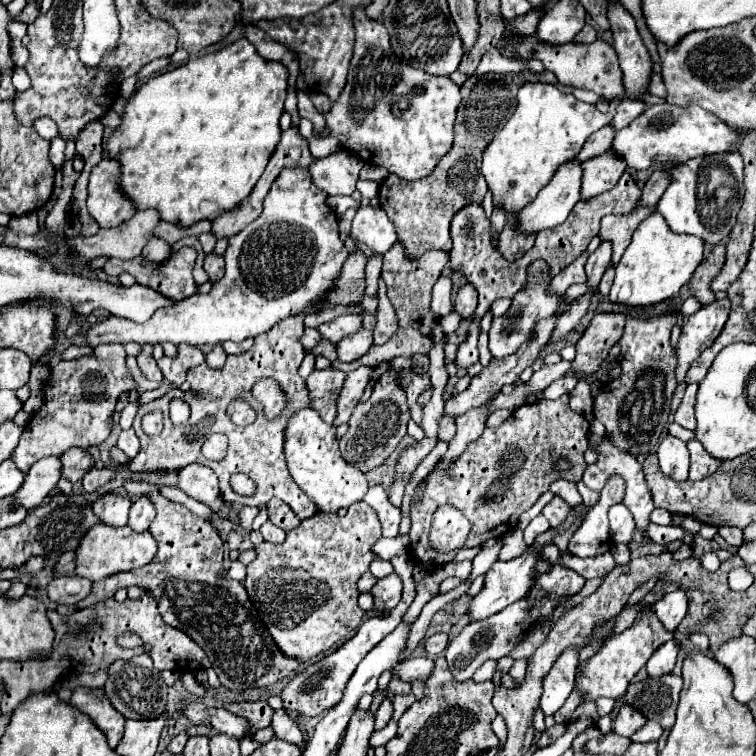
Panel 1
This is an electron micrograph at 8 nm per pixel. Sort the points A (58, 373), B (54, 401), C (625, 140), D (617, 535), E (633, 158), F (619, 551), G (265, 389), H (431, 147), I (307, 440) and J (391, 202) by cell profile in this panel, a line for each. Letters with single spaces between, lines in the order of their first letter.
A B
C E
D
F
G
H
I
J

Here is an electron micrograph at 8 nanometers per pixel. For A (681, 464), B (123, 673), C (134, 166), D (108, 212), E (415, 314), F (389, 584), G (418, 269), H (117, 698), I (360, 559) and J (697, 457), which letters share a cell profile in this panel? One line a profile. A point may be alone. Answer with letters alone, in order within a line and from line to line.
A
B H
C
D
E G
F
I
J

